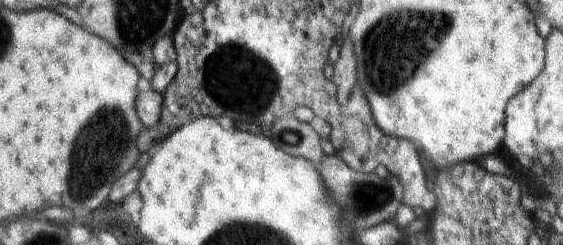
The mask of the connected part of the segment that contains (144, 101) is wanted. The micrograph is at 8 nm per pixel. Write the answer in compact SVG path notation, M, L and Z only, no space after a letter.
M139 78L137 90L139 90L139 96L135 102L135 112L139 116L139 122L143 124L143 127L157 128L163 108L162 94L155 92L151 81L145 80L145 78Z

